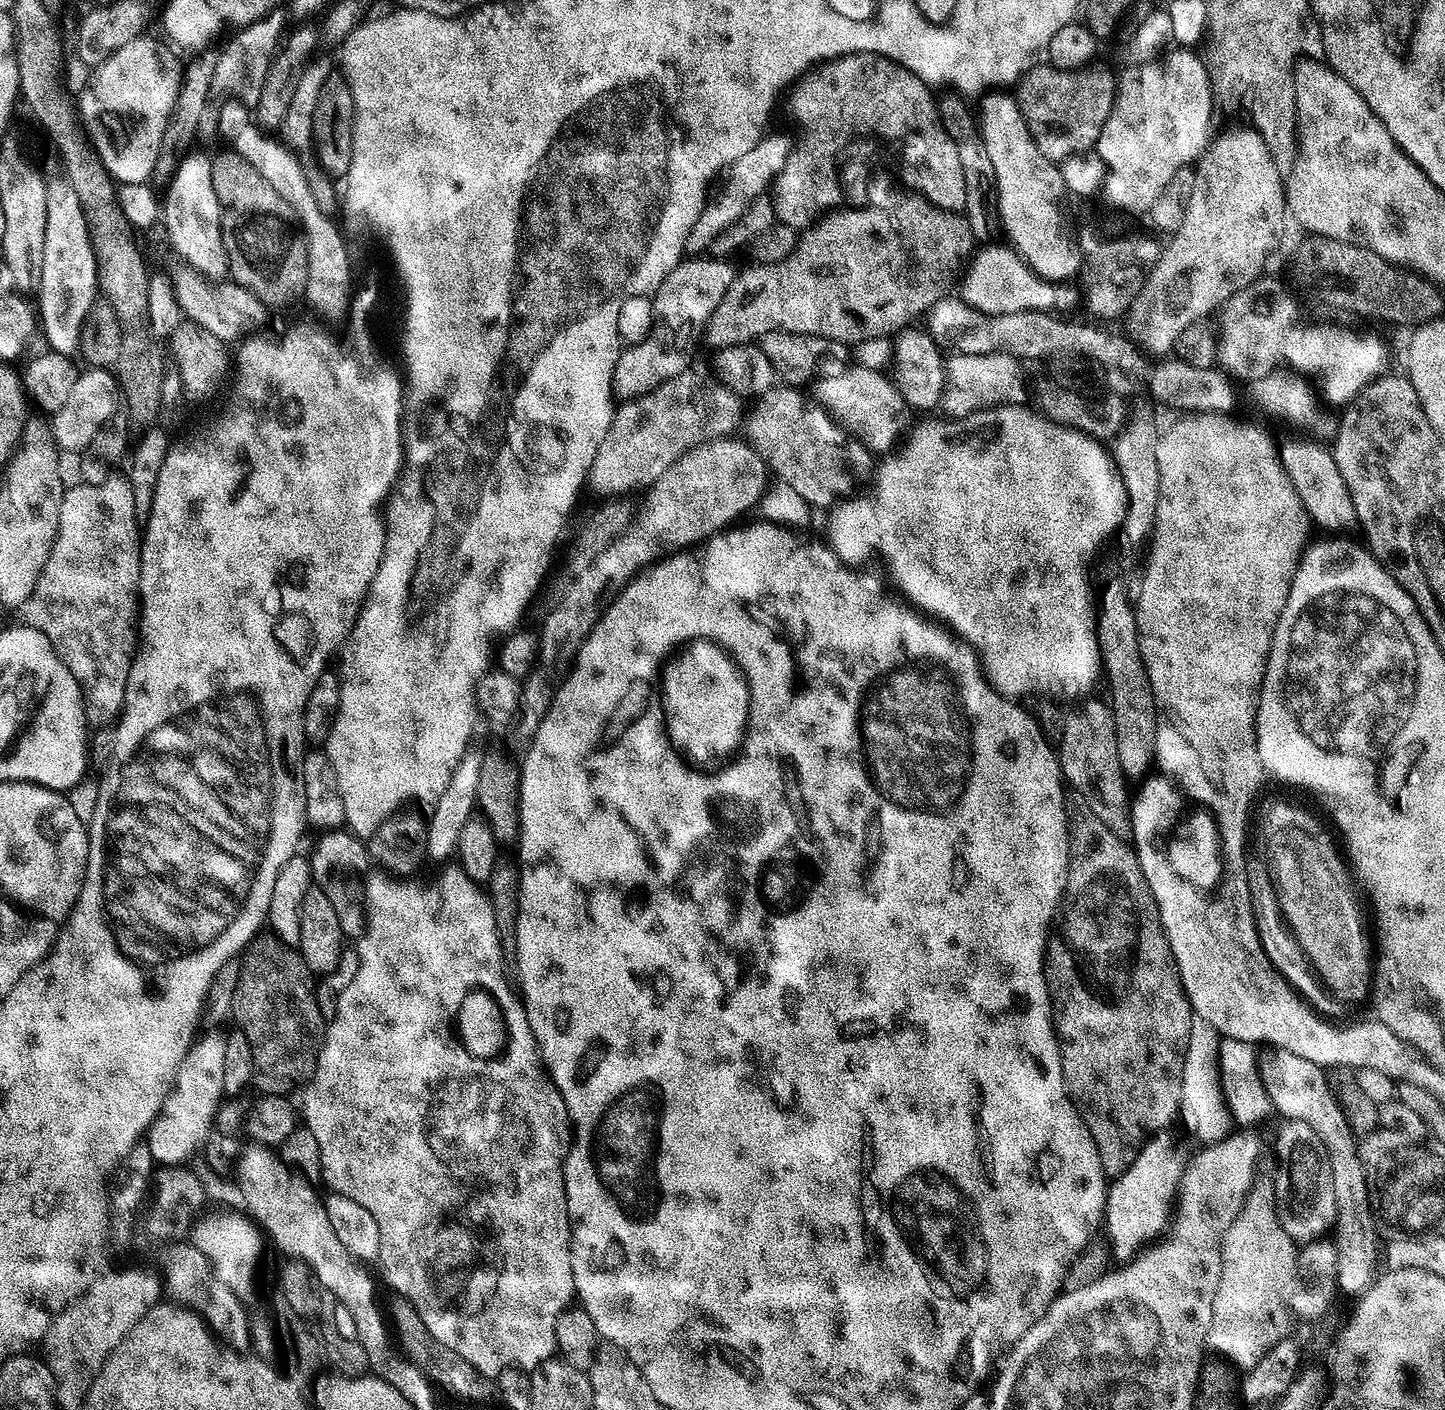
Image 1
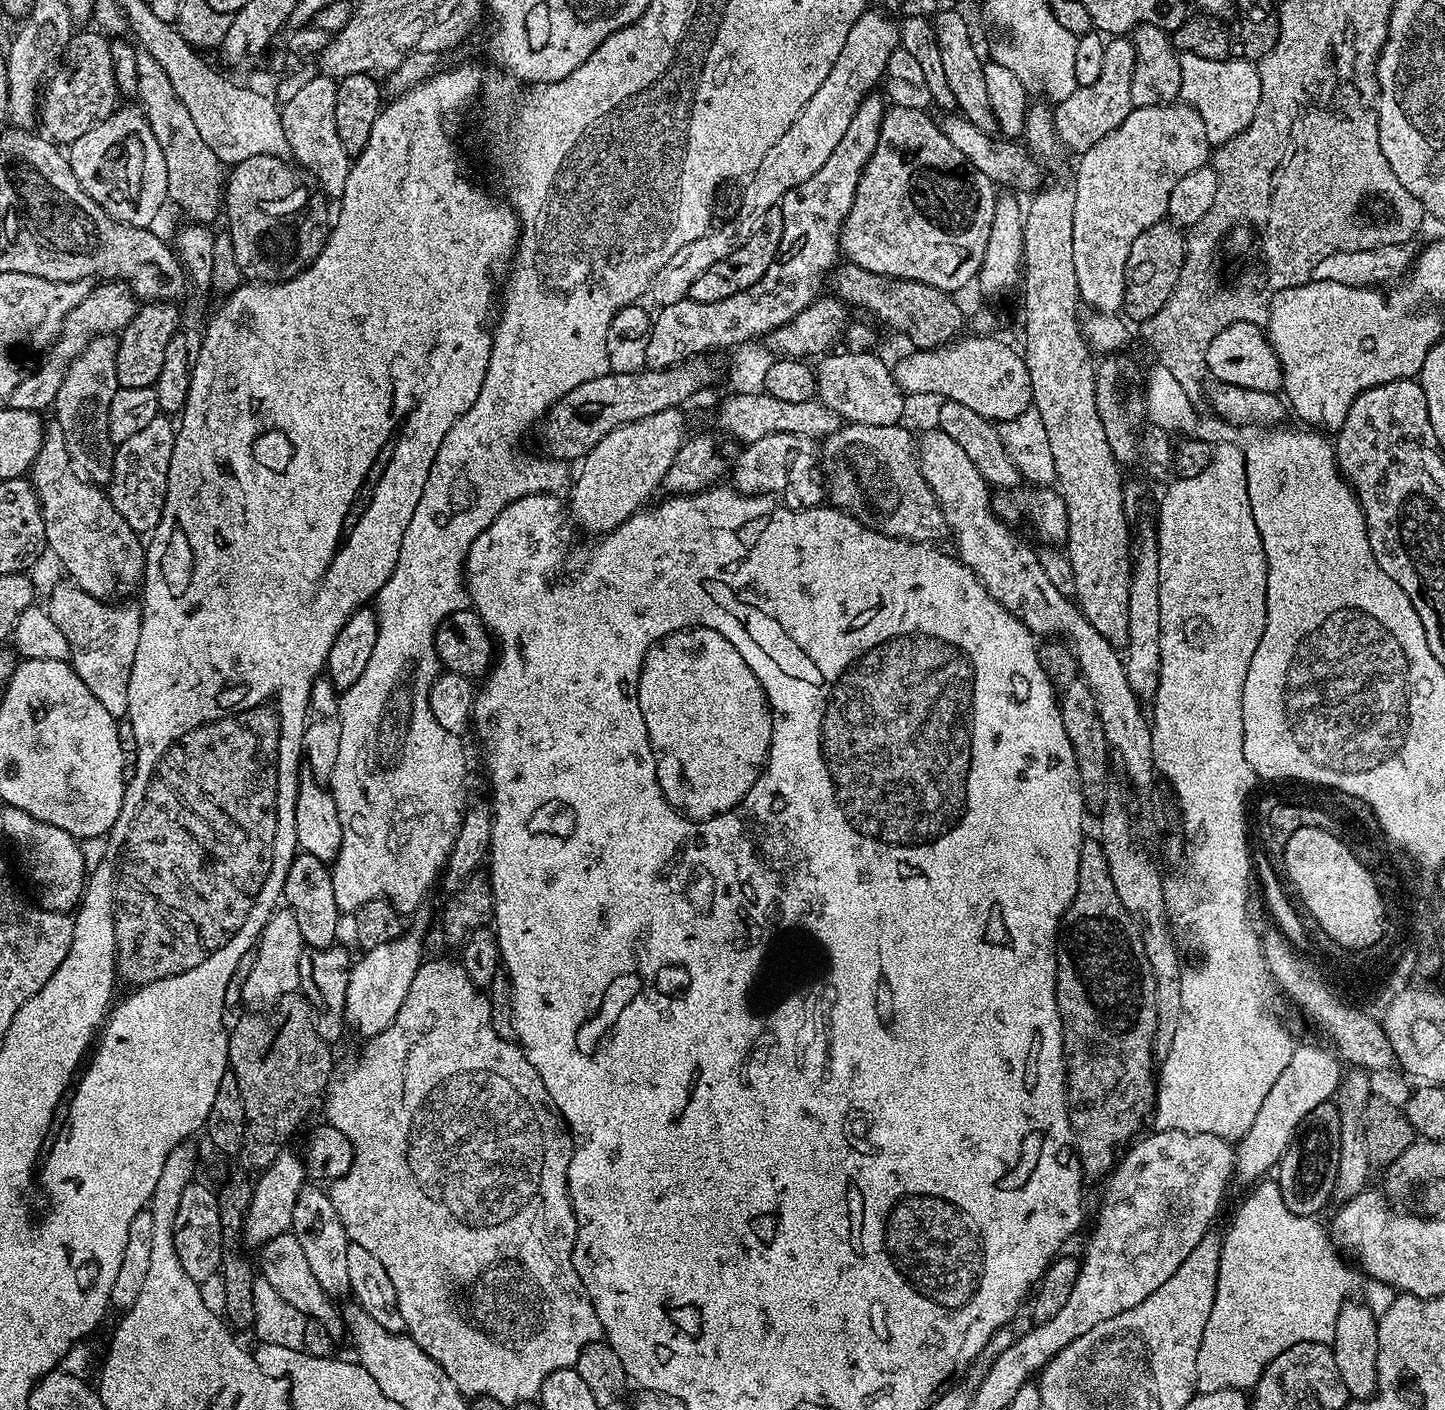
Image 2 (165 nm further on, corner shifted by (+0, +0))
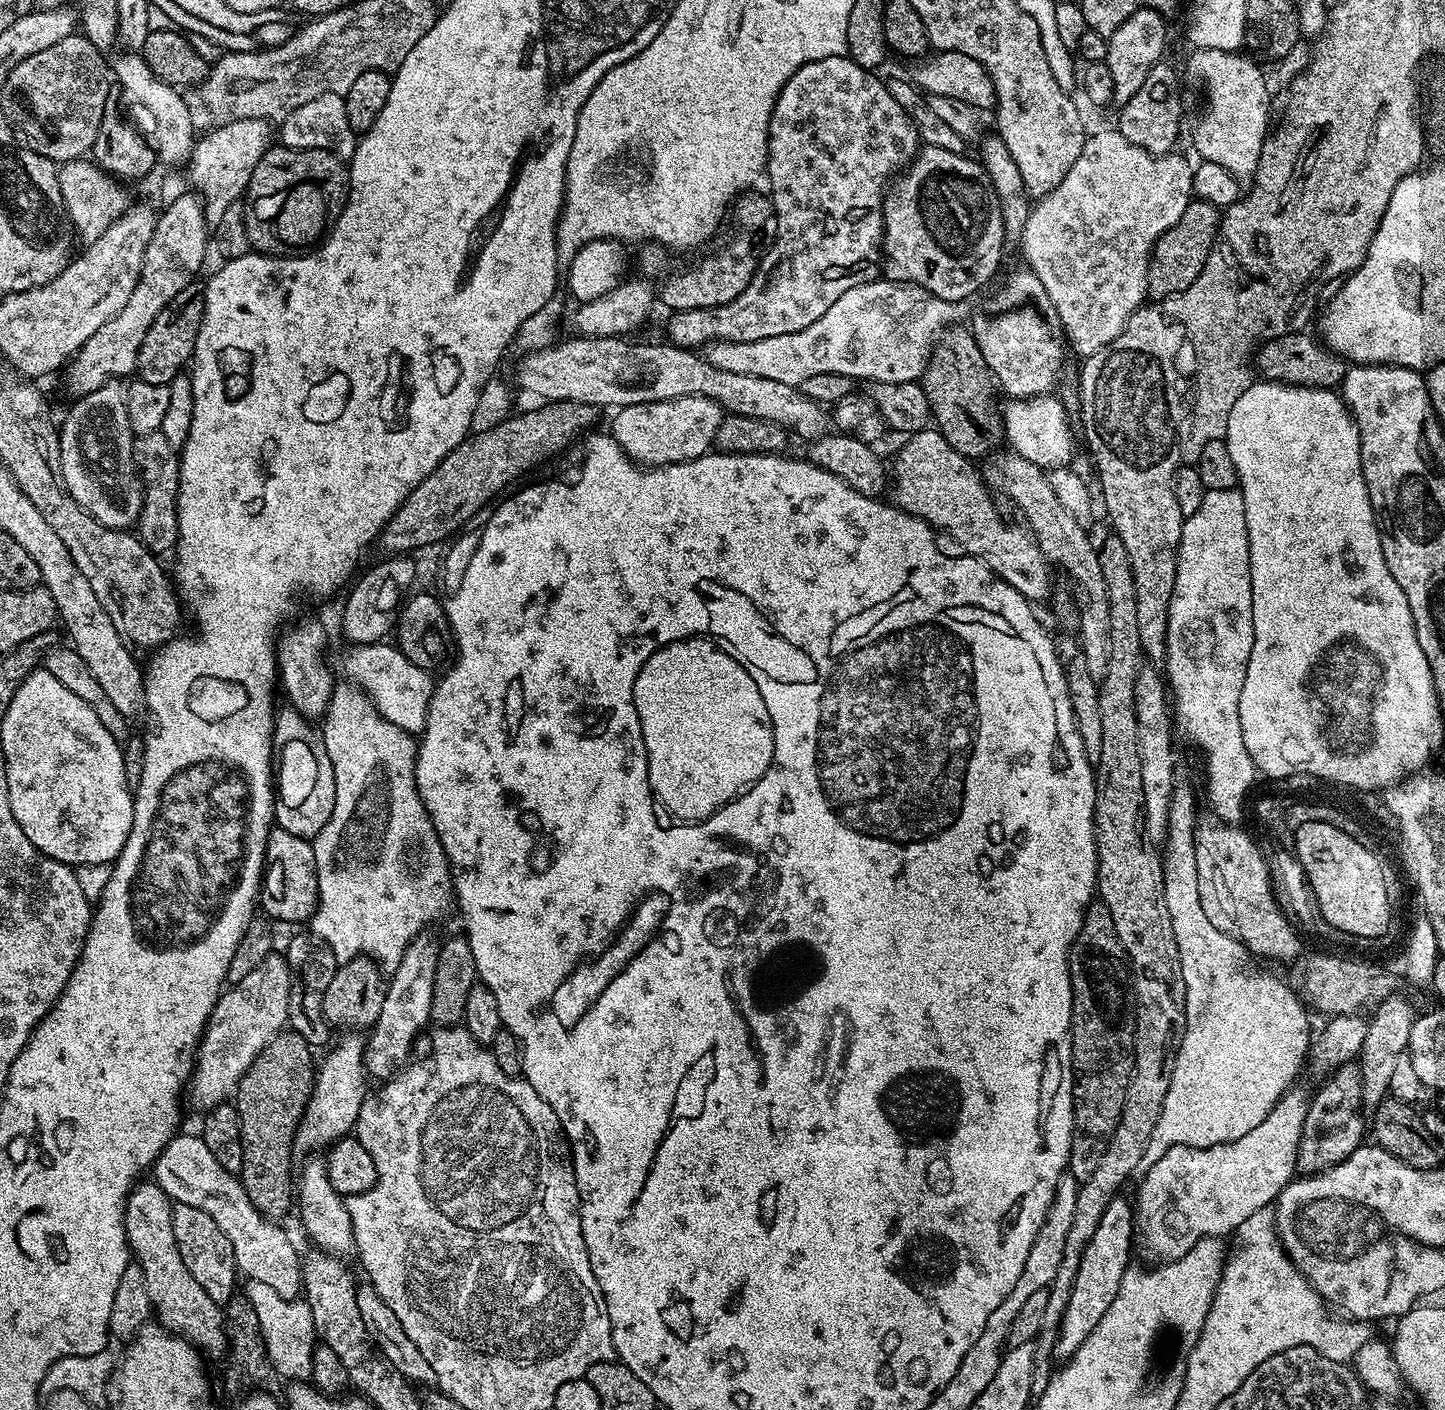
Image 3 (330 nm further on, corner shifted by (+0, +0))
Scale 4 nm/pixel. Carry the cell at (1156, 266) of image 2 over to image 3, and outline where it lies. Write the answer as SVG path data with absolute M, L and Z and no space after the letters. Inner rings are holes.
M1189 200L1186 210L1182 210L1182 218L1170 226L1156 239L1156 247L1152 250L1152 263L1148 265L1148 296L1153 301L1162 302L1167 296L1178 294L1202 274L1202 266L1206 266L1206 258L1216 245L1220 230L1221 209L1210 202Z

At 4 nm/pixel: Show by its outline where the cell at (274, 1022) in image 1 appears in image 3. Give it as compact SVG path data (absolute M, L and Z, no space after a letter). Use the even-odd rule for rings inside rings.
M280 1032L258 1054L236 1087L234 1103L242 1122L240 1184L250 1202L268 1220L283 1221L283 1216L294 1208L292 1156L296 1131L316 1082L318 1064L315 1059L312 1061L312 1055L314 1049L302 1034Z

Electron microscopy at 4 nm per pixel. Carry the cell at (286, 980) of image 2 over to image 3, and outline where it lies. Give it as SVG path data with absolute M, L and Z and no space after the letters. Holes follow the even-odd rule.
M273 954L262 962L242 982L221 991L220 1001L212 1007L208 1024L194 1053L194 1067L190 1077L192 1100L201 1110L216 1108L235 1097L236 1087L250 1070L250 1066L264 1047L288 1024L288 1003L292 971L283 955Z

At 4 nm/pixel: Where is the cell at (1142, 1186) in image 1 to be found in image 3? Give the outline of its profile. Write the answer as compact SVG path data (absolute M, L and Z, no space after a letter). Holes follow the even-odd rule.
M1293 1086L1280 1097L1279 1102L1272 1107L1267 1116L1261 1119L1260 1123L1253 1124L1250 1134L1242 1134L1242 1138L1238 1138L1229 1144L1215 1144L1209 1148L1191 1148L1190 1146L1174 1146L1170 1150L1166 1150L1162 1154L1162 1158L1158 1158L1158 1162L1154 1162L1143 1173L1144 1181L1140 1184L1140 1189L1134 1195L1134 1232L1138 1237L1138 1244L1144 1247L1144 1256L1148 1262L1167 1262L1169 1260L1181 1260L1188 1251L1199 1241L1209 1238L1228 1238L1235 1233L1237 1228L1242 1226L1242 1222L1246 1222L1246 1218L1250 1218L1250 1214L1254 1214L1258 1210L1275 1205L1276 1200L1280 1197L1280 1191L1287 1184L1291 1184L1297 1175L1296 1159L1298 1158L1298 1142L1302 1142L1302 1126L1306 1122L1306 1114L1308 1113L1309 1093L1304 1093L1300 1086Z

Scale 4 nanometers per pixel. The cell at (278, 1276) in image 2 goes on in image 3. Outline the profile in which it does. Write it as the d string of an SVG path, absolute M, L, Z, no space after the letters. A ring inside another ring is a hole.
M177 1134L162 1150L154 1165L155 1183L176 1204L198 1206L218 1222L218 1230L230 1238L236 1267L248 1275L249 1281L266 1282L266 1286L278 1290L282 1298L297 1299L302 1292L302 1256L296 1253L296 1244L280 1229L275 1220L268 1220L250 1202L246 1190L240 1184L239 1175L222 1170L218 1158L214 1158L210 1146L199 1135Z

